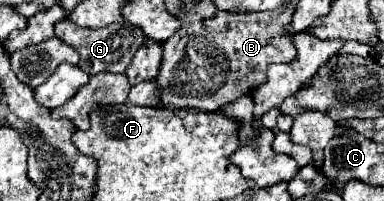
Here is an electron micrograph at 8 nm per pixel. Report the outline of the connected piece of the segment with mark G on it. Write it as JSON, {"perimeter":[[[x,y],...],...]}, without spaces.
{"perimeter":[[[63,19],[55,25],[55,37],[59,37],[63,43],[67,43],[69,47],[73,47],[79,53],[79,67],[89,75],[97,75],[101,71],[125,73],[133,55],[145,41],[143,31],[127,21],[107,25],[107,29],[79,29],[79,27],[71,25],[67,19]]]}

